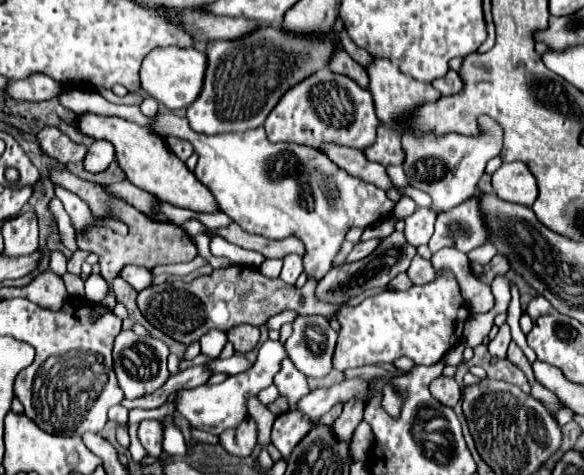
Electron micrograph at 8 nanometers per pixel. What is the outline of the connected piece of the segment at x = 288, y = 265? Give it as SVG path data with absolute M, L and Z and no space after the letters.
M289 254L289 256L283 258L283 270L281 270L281 276L279 278L283 278L283 282L287 282L287 284L295 284L297 276L301 274L301 270L303 270L301 256Z

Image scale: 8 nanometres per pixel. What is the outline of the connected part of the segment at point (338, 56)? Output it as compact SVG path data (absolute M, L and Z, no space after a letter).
M337 48L335 56L331 58L329 70L335 72L335 74L349 76L349 78L355 80L361 88L367 88L367 86L369 86L369 74L367 74L367 70L365 70L363 66L359 66L343 48Z

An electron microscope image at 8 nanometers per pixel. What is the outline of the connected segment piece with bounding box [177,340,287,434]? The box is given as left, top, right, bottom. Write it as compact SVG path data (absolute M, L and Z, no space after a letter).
M267 340L258 350L257 359L252 367L240 374L231 375L225 381L215 385L201 385L191 390L181 390L177 396L177 410L189 420L189 424L197 430L205 430L211 434L221 434L225 428L233 428L235 424L239 424L239 420L243 420L243 416L247 414L245 408L245 396L247 394L255 394L261 388L267 388L269 384L273 384L275 374L281 368L281 362L287 358L287 350L283 346L281 340Z

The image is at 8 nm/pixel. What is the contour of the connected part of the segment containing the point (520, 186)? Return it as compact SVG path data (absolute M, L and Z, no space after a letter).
M523 162L503 164L493 174L493 190L499 198L523 206L533 206L537 198L537 180Z

